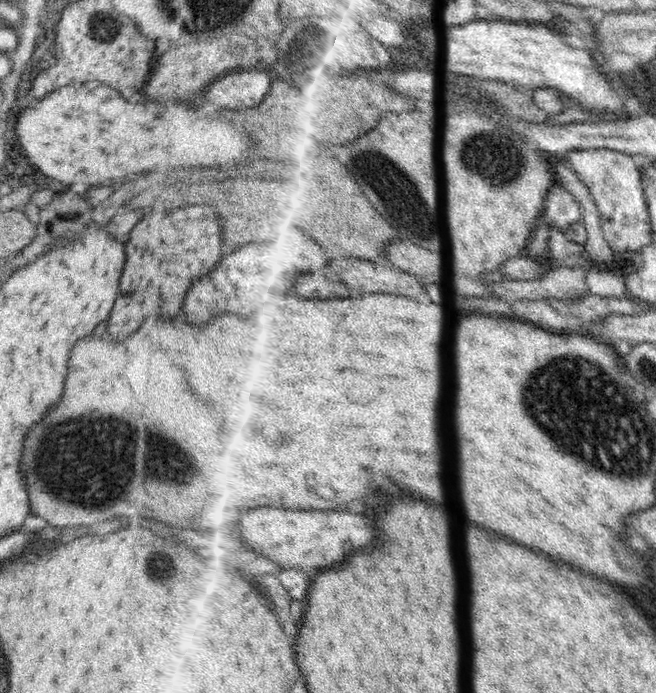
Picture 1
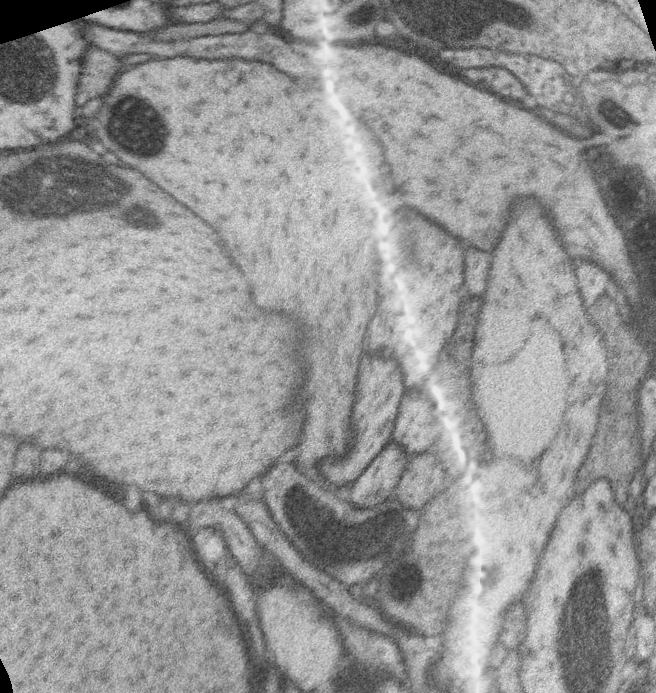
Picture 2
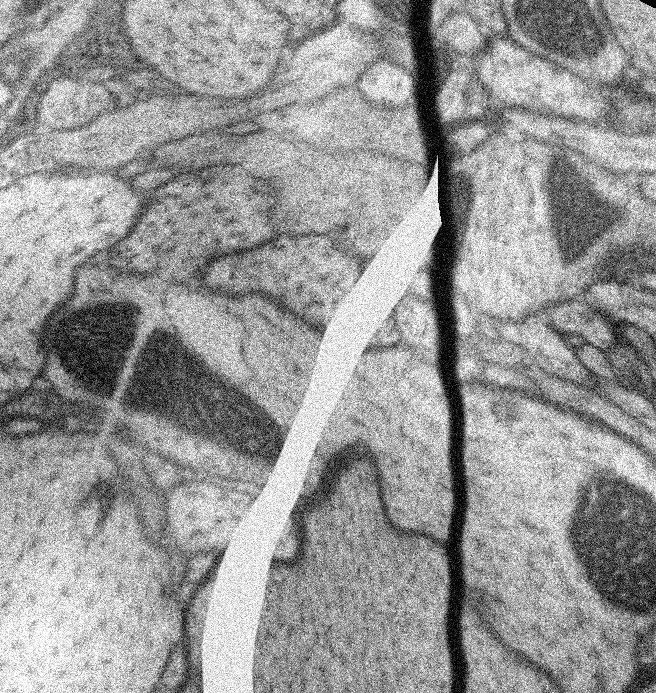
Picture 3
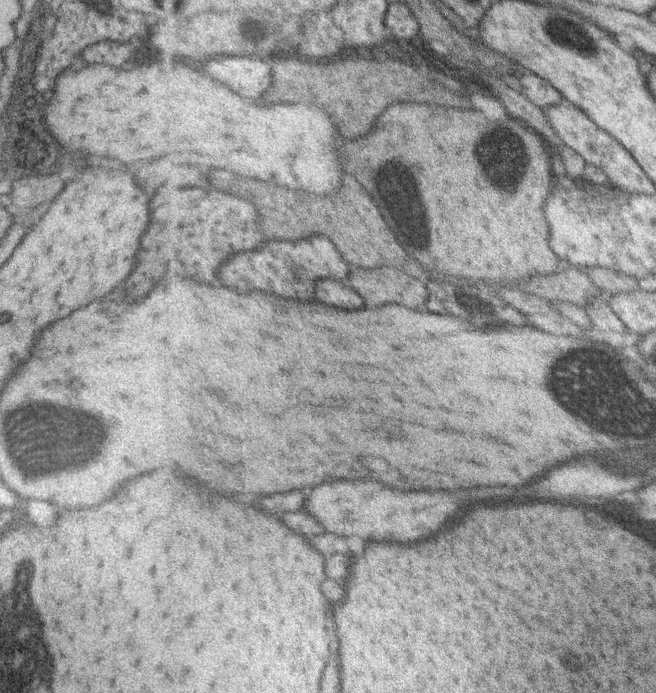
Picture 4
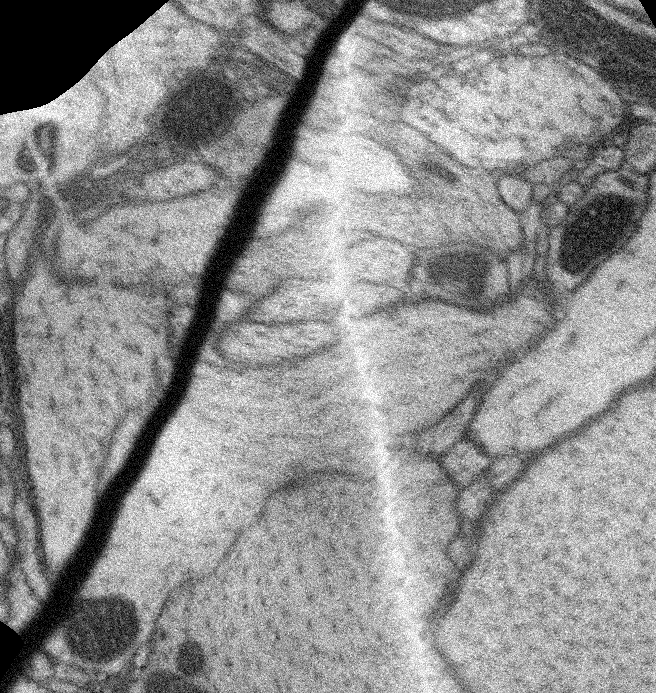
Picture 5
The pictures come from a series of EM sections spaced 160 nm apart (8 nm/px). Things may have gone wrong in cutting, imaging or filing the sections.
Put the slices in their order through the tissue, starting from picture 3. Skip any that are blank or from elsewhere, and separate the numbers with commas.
3, 1, 4, 5, 2

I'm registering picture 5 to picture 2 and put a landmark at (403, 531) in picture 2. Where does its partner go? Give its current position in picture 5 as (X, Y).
(455, 280)

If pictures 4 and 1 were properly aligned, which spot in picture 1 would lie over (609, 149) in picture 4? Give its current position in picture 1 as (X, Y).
(609, 177)

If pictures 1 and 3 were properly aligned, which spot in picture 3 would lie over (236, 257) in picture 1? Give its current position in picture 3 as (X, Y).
(308, 230)

